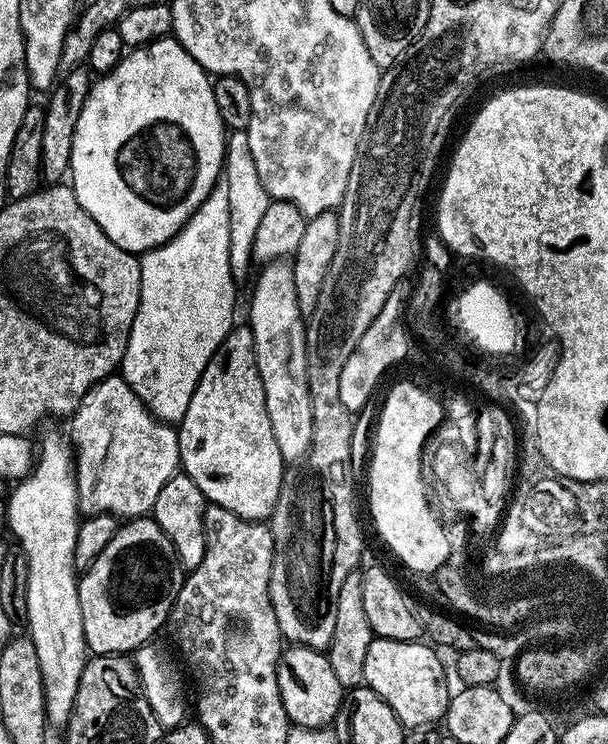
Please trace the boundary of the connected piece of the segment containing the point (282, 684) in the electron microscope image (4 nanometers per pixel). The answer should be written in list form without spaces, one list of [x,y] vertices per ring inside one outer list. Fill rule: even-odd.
[[[301,644],[285,647],[280,654],[276,677],[278,694],[282,694],[282,706],[295,727],[326,728],[335,721],[346,690],[338,682],[327,655],[321,649],[307,648]]]

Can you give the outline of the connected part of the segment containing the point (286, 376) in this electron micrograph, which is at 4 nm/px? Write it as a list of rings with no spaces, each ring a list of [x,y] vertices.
[[[287,259],[273,260],[259,270],[246,324],[254,334],[254,354],[266,394],[266,414],[270,414],[274,442],[278,442],[284,461],[299,462],[312,445],[314,434],[314,414],[310,410],[310,390],[306,382],[306,316],[298,306],[294,270]]]

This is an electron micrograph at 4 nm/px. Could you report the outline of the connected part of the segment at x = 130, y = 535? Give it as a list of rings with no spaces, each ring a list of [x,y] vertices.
[[[145,514],[129,519],[127,522],[121,523],[116,529],[114,538],[110,538],[110,542],[106,542],[106,550],[102,550],[102,554],[98,554],[98,558],[94,558],[94,562],[79,577],[78,587],[80,589],[80,609],[82,610],[82,630],[84,631],[84,646],[89,653],[97,656],[119,656],[121,654],[135,653],[137,648],[143,648],[149,643],[148,640],[160,627],[169,623],[172,614],[172,605],[175,604],[180,587],[184,585],[185,569],[181,568],[179,560],[176,559],[176,551],[170,542],[170,538],[166,538],[166,534],[162,530],[162,526],[158,526],[158,522],[153,520],[151,515]]]

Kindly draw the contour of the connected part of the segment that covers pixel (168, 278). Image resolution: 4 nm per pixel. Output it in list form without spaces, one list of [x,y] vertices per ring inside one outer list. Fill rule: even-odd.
[[[218,182],[212,187],[202,206],[198,206],[198,210],[182,226],[180,233],[139,257],[138,314],[132,323],[118,372],[130,386],[130,390],[138,394],[149,412],[165,424],[179,425],[180,419],[186,414],[186,406],[190,406],[190,398],[194,398],[194,390],[210,358],[220,349],[220,343],[234,326],[232,311],[236,308],[238,284],[231,276],[229,249],[229,191],[224,182]]]

